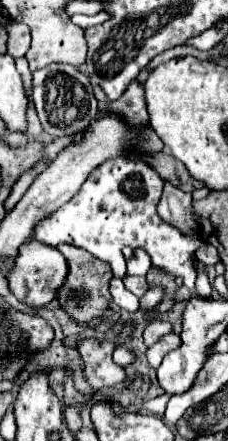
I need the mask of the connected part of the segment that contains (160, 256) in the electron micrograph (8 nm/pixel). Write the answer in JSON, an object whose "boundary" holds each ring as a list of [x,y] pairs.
{"boundary":[[[123,157],[108,159],[92,171],[83,183],[81,191],[65,203],[59,211],[43,219],[35,229],[35,239],[57,247],[59,243],[69,243],[81,247],[111,265],[115,277],[123,277],[123,247],[145,247],[151,255],[155,269],[167,275],[179,275],[185,287],[195,289],[197,269],[193,263],[193,253],[199,249],[201,239],[197,235],[185,237],[179,229],[165,223],[157,213],[157,203],[161,199],[163,179],[143,161],[133,161]]]}

